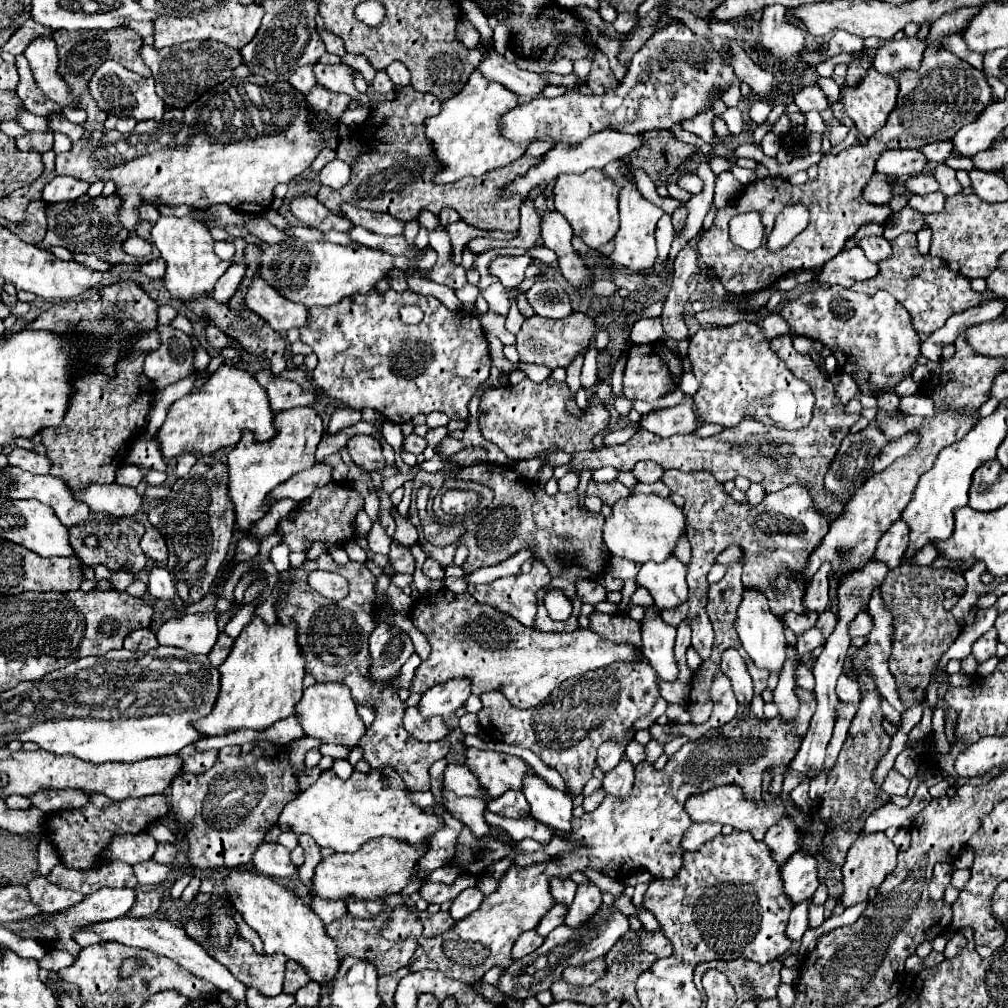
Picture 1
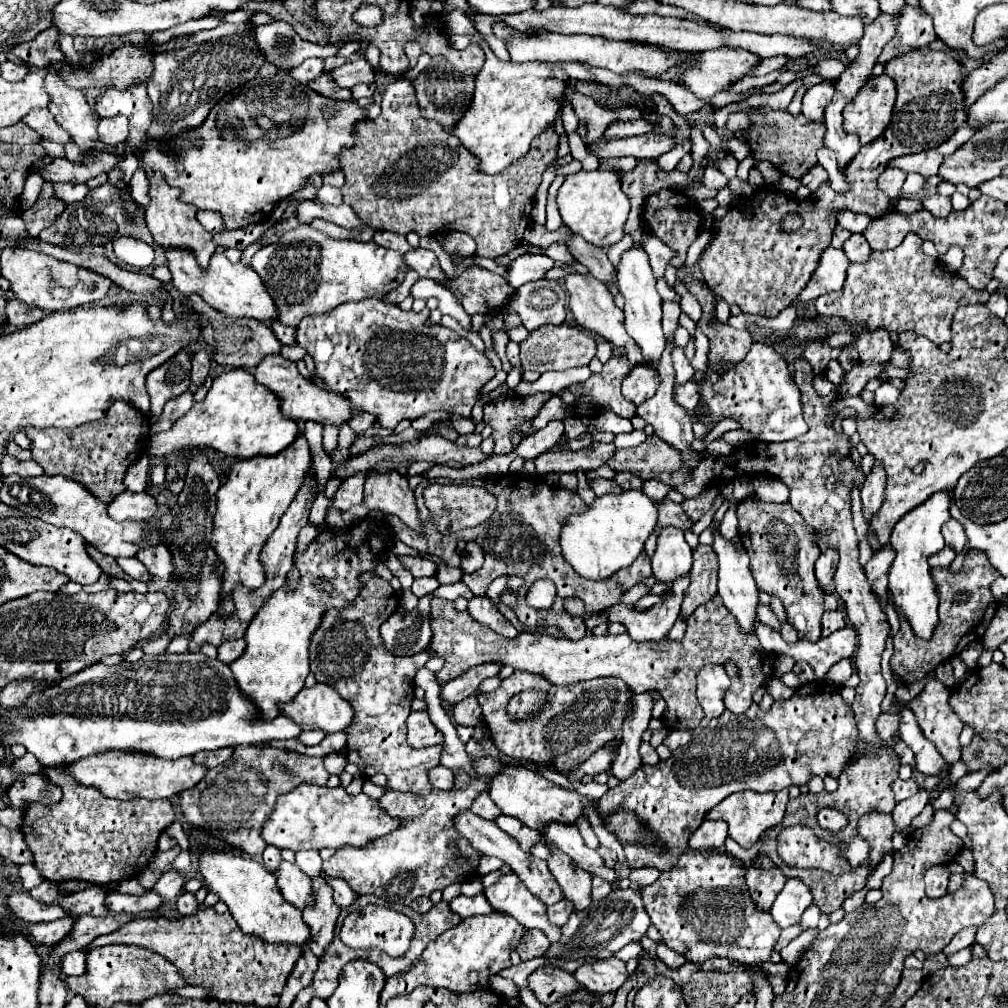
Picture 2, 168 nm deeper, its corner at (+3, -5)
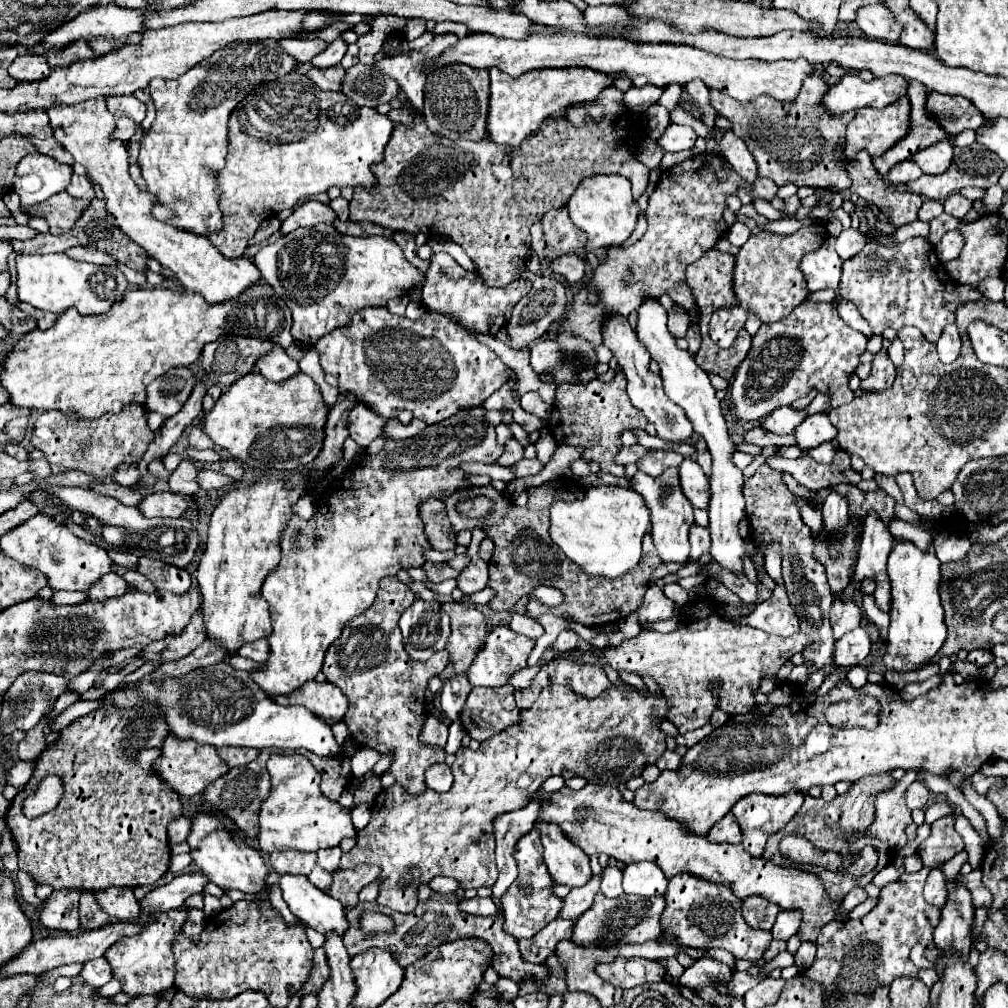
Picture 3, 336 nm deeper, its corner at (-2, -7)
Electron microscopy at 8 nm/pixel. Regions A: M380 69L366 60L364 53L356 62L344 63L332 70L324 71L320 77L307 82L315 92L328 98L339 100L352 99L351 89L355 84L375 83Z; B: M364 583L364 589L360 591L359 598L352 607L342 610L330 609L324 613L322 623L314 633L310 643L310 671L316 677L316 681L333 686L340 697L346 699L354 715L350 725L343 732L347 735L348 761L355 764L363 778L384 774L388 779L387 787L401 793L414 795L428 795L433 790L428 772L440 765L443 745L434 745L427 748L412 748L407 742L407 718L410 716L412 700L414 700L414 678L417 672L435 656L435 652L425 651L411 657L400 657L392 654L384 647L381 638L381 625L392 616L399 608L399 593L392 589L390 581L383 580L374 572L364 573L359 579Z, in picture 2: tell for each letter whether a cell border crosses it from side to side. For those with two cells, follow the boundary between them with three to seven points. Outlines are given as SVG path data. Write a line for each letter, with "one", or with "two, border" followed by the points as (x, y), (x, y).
A: two, border (329, 72), (337, 83), (350, 89)
B: one

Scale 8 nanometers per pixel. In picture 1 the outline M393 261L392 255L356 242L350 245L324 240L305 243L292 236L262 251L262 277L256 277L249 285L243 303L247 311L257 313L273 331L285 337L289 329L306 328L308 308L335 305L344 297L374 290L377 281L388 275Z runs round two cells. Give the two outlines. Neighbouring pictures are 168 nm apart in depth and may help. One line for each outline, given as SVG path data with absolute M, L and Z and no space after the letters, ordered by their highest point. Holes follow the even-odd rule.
M292 236L262 251L262 278L285 299L305 305L305 308L327 307L344 297L374 290L377 281L388 275L393 261L392 255L356 242L350 245L324 240L305 243Z
M256 277L249 285L243 303L247 311L257 313L273 331L284 337L289 329L306 328L309 320L308 308L305 308L305 305L285 299L262 277Z

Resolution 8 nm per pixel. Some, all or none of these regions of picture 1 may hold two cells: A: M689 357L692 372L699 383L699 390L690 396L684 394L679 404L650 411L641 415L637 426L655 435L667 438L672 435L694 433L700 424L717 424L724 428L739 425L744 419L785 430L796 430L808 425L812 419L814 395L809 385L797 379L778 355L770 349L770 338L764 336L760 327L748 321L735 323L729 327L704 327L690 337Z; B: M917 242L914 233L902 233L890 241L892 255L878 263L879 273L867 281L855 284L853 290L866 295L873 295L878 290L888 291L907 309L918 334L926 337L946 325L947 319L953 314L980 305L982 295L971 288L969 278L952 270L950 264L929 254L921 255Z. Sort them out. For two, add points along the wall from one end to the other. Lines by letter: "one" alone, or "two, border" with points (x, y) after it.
A: two, border (692, 396), (692, 407), (700, 423)
B: one

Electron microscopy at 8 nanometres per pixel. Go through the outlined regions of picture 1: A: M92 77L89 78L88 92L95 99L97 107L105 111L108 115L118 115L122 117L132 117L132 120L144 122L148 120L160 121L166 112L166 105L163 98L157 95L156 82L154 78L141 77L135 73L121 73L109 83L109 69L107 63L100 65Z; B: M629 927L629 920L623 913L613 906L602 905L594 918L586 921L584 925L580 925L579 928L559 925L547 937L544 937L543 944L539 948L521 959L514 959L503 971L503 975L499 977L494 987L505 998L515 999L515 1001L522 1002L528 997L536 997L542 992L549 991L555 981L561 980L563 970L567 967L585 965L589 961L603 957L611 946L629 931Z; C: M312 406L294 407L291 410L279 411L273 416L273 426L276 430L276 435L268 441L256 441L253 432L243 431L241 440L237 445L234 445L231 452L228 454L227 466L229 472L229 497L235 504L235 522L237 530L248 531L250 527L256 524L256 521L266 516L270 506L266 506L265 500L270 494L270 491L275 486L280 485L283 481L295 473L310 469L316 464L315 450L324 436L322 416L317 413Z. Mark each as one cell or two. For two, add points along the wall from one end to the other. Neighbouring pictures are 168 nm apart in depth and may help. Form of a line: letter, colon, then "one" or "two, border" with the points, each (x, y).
A: one
B: one
C: one

